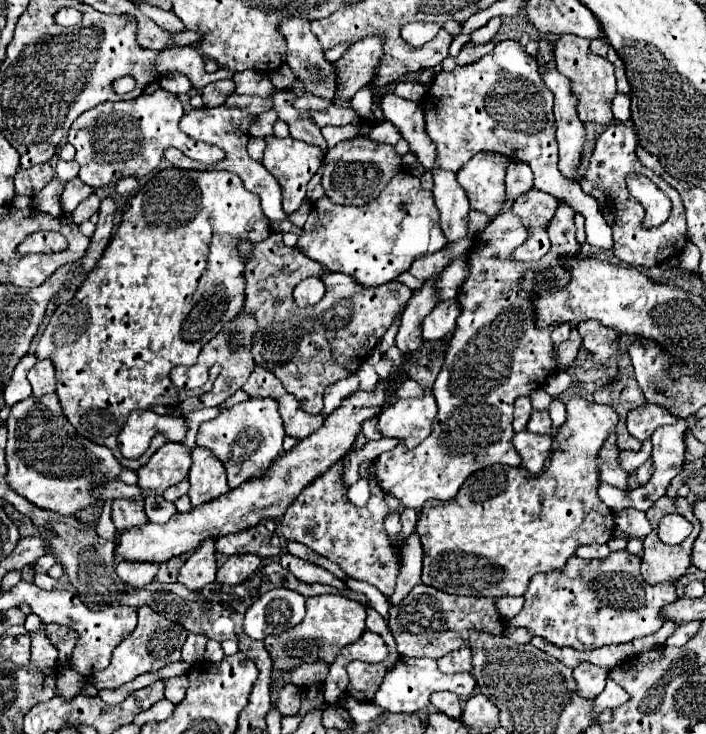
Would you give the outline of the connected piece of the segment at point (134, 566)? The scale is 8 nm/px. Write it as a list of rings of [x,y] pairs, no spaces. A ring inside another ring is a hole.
[[[122,560],[116,566],[118,576],[122,578],[122,582],[142,588],[146,584],[150,584],[156,578],[158,572],[158,564],[154,562],[130,562],[130,560]]]

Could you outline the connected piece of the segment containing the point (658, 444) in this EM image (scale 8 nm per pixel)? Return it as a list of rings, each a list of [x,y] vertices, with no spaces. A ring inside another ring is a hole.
[[[676,422],[674,426],[660,426],[658,432],[652,434],[654,474],[652,474],[652,478],[648,480],[648,484],[644,484],[644,486],[640,486],[640,488],[624,494],[622,490],[610,486],[608,482],[600,482],[600,486],[598,486],[598,496],[600,496],[600,500],[602,500],[608,508],[612,508],[612,512],[620,512],[620,510],[624,510],[624,508],[636,508],[636,510],[646,512],[648,508],[652,508],[652,504],[656,504],[658,498],[666,496],[666,490],[668,490],[672,478],[678,476],[680,470],[682,470],[682,464],[684,464],[684,442],[682,442],[682,436],[684,436],[686,430],[688,430],[688,428],[684,428],[684,426],[678,424],[678,422]]]

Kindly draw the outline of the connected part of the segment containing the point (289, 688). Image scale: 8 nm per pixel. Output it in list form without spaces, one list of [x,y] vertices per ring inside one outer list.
[[[286,684],[278,694],[278,710],[284,716],[296,716],[300,708],[300,688],[294,684]]]

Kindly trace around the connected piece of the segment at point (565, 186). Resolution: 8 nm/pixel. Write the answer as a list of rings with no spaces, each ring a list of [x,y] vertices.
[[[504,40],[470,66],[456,66],[454,72],[440,72],[422,100],[426,132],[438,148],[438,166],[458,172],[478,152],[498,152],[526,162],[534,172],[534,188],[570,202],[586,216],[586,242],[596,248],[612,248],[612,232],[580,184],[568,182],[558,170],[558,144],[554,136],[554,96],[542,84],[538,62],[514,40]]]

